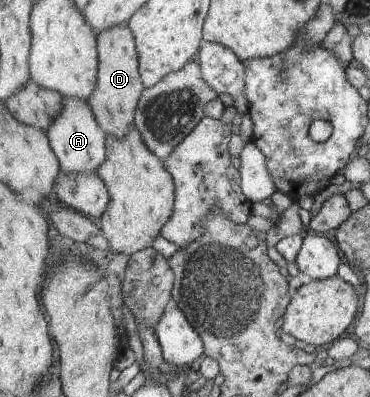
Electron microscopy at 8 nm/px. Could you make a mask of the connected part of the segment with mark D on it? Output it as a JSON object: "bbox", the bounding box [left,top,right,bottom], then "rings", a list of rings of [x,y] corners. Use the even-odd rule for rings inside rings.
{"bbox":[88,22,146,137],"rings":[[[128,22],[118,23],[110,29],[97,34],[99,46],[99,80],[95,93],[88,100],[96,121],[103,126],[107,135],[126,137],[135,123],[136,109],[146,88],[140,75],[139,51],[136,45],[135,34],[132,33]]]}

